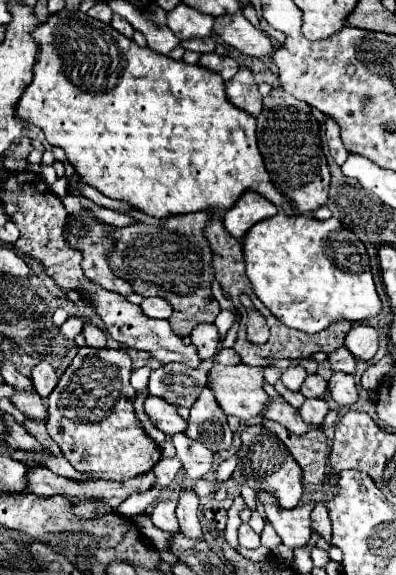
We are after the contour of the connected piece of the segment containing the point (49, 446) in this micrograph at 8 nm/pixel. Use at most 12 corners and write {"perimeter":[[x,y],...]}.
{"perimeter":[[25,420],[27,431],[54,456],[62,454],[43,422]]}

